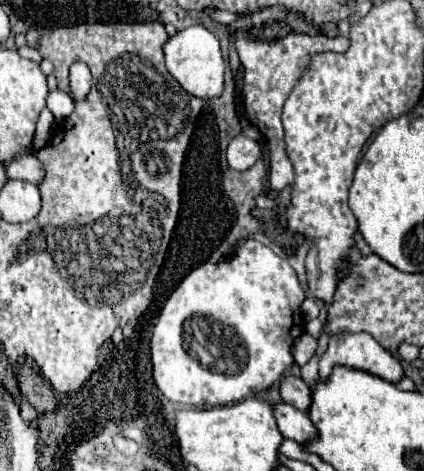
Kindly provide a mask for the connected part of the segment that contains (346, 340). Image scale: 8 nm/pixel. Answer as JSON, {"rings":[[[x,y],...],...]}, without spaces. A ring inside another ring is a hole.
{"rings":[[[338,333],[338,335],[334,335],[330,339],[324,355],[320,357],[320,379],[326,379],[334,365],[360,369],[360,371],[376,375],[384,381],[390,381],[390,383],[398,383],[400,377],[404,375],[400,361],[390,351],[386,351],[370,333]]]}

